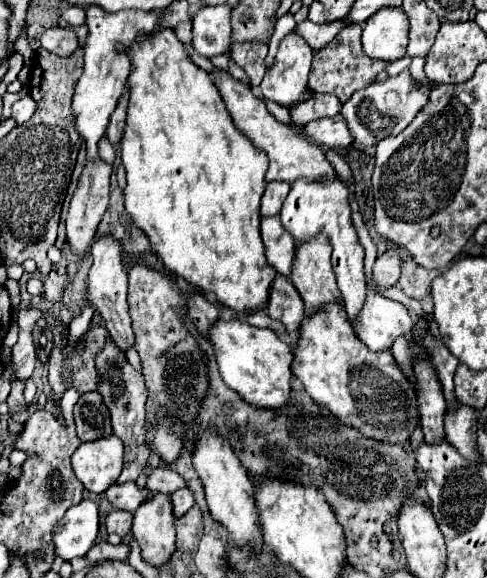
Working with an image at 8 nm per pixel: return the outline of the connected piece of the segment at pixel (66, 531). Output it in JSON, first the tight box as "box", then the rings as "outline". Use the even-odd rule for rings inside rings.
{"box":[53,501,99,561],"outline":[[[93,501],[73,505],[53,529],[55,555],[63,561],[83,557],[99,533],[99,507]]]}

